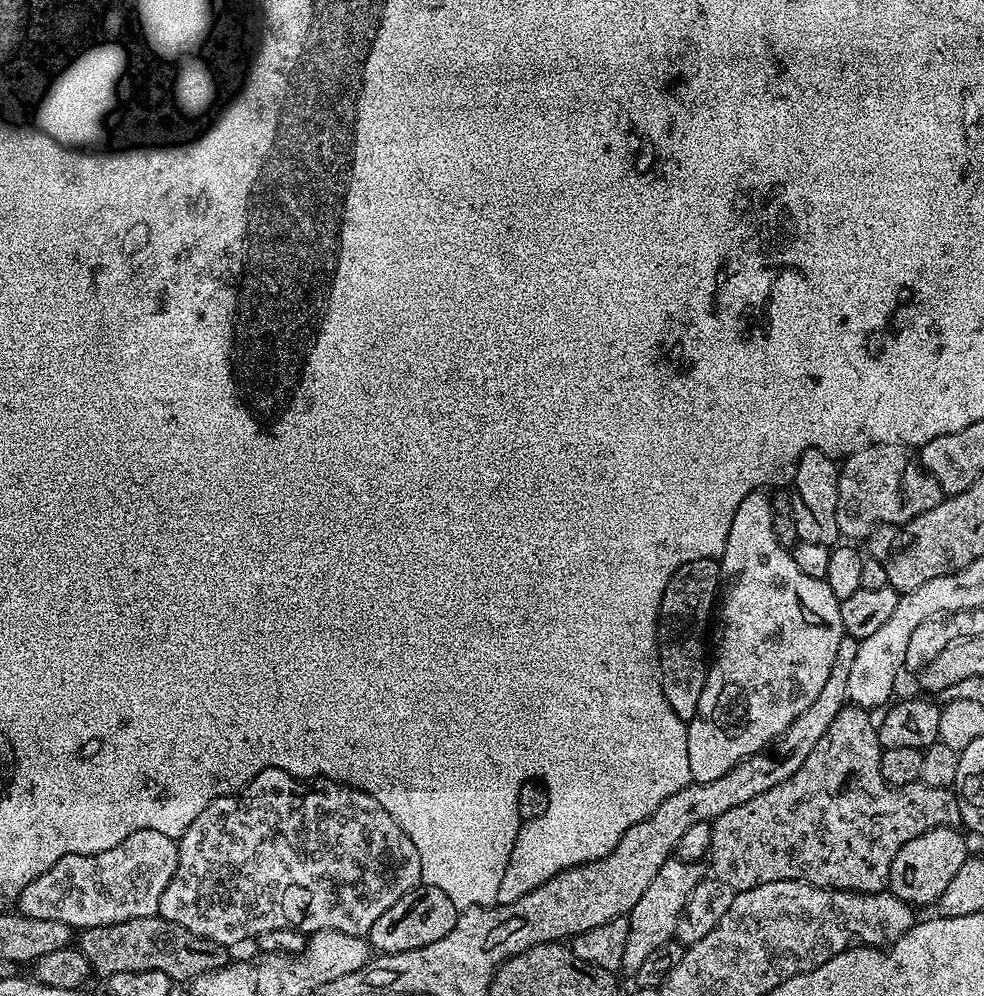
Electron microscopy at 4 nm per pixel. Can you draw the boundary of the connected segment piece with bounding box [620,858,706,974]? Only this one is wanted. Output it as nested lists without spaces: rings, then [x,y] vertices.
[[[670,858],[654,874],[654,882],[646,886],[646,894],[638,898],[638,902],[632,907],[632,911],[627,913],[628,937],[626,938],[626,950],[622,950],[622,962],[620,968],[634,974],[646,962],[646,958],[658,946],[669,943],[677,935],[682,924],[684,914],[684,904],[688,901],[688,895],[697,881],[703,879],[706,868],[703,863],[689,862],[679,858]]]

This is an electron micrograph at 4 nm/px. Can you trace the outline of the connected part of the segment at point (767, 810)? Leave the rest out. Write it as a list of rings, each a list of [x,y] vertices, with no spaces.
[[[844,706],[818,738],[814,750],[796,772],[778,786],[770,786],[748,802],[736,804],[711,821],[710,872],[736,892],[775,880],[805,880],[819,888],[843,888],[850,892],[883,892],[890,862],[910,838],[928,828],[946,828],[961,823],[960,807],[952,788],[930,788],[923,782],[893,786],[884,779],[880,761],[880,733],[863,708]]]

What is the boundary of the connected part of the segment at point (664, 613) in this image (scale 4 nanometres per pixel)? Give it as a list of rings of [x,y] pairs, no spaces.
[[[700,556],[696,560],[688,560],[670,578],[666,586],[666,594],[662,594],[660,621],[656,623],[656,640],[660,645],[660,674],[670,706],[678,718],[685,722],[692,720],[698,710],[698,698],[702,698],[704,683],[708,680],[709,661],[704,660],[704,635],[708,632],[708,619],[714,616],[718,604],[718,593],[722,588],[722,573],[719,563],[711,556]]]

